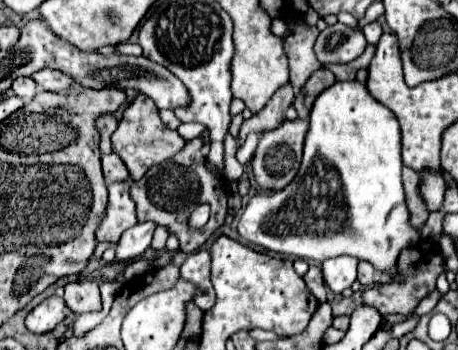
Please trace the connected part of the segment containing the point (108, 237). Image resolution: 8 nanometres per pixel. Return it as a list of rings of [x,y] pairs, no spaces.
[[[109,184],[109,206],[107,214],[97,230],[97,240],[99,242],[111,242],[117,244],[121,234],[137,224],[137,214],[135,214],[135,202],[129,196],[129,186],[127,184]]]

